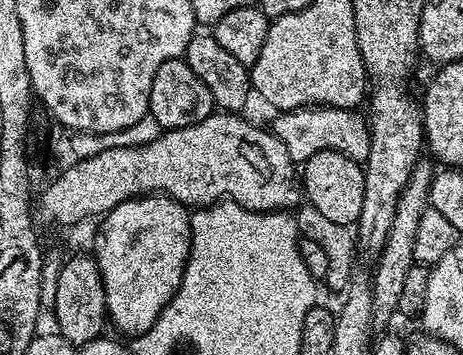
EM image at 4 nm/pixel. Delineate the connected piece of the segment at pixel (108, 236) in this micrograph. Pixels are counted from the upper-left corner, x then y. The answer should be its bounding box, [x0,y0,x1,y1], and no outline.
[93,195,191,339]

